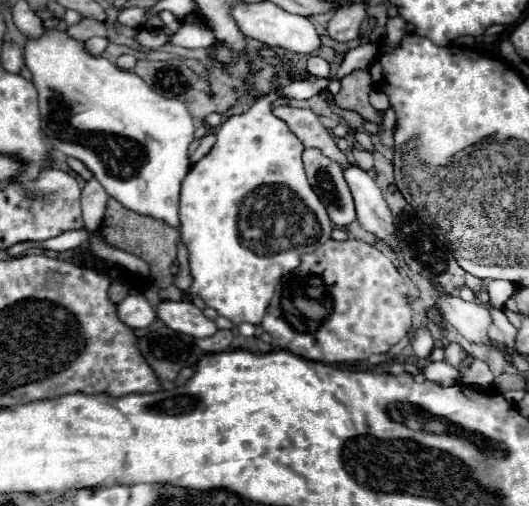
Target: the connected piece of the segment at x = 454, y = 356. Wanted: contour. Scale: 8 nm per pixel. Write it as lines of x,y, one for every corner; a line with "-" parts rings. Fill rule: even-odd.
451,342
451,344
447,344
445,346
445,364
449,364
449,366
453,366
455,370
463,370
461,368
461,362
467,358
467,352
465,352
465,348
461,346
461,344
457,344
457,342

